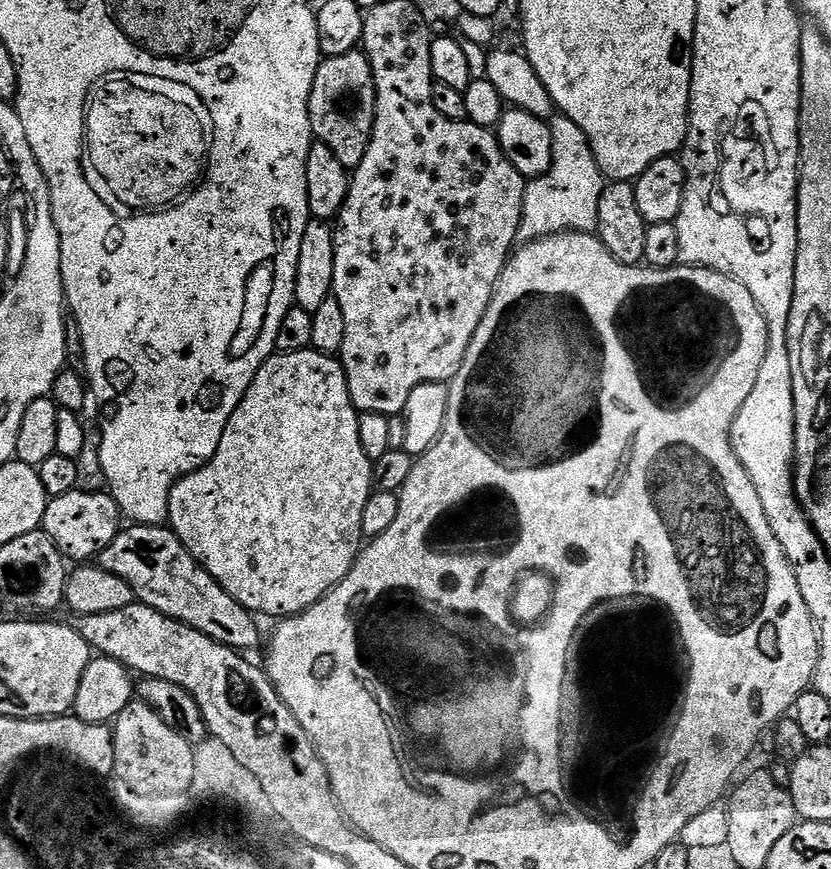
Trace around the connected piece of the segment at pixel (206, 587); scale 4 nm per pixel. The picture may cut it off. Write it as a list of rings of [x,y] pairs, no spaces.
[[[138,523],[128,527],[117,532],[110,546],[100,551],[99,567],[127,582],[139,603],[206,634],[214,642],[237,650],[259,646],[257,617],[222,590],[220,583],[182,546],[171,527]]]

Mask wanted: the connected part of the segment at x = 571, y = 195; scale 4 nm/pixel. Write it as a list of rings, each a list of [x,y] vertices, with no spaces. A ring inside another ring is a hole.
[[[563,114],[551,117],[552,168],[545,176],[527,181],[524,189],[524,213],[520,219],[519,239],[524,242],[556,236],[560,232],[590,232],[598,229],[598,206],[606,187],[606,178],[588,145],[586,134]]]

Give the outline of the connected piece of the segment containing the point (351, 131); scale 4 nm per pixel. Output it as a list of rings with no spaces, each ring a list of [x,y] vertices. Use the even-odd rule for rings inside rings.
[[[363,51],[321,59],[310,90],[308,113],[313,137],[325,144],[344,168],[356,169],[372,141],[372,127],[376,121],[376,79]]]

